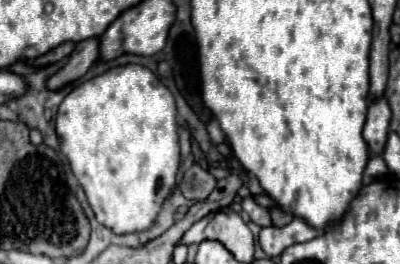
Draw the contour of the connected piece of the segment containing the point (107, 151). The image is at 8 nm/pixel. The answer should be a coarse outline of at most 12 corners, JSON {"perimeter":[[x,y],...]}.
{"perimeter":[[138,64],[72,88],[60,152],[96,220],[148,230],[180,168],[176,104]]}

